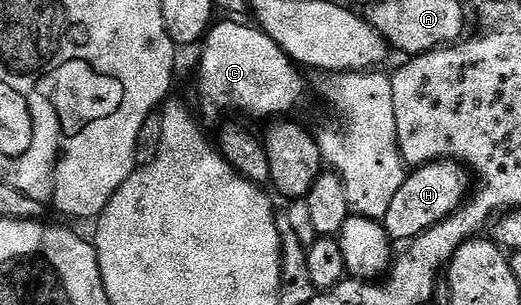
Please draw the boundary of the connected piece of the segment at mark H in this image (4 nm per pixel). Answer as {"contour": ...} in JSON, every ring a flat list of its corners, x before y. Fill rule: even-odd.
{"contour":[[433,160,431,164,417,165,392,198,388,214,384,214,380,223,391,241,409,242,450,217,460,205,466,203,471,191,471,173,465,164,459,164,457,160]]}

